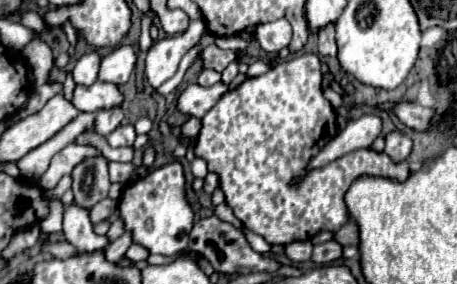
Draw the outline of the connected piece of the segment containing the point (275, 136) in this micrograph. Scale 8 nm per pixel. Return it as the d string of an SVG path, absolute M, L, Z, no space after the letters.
M302 54L292 60L278 62L268 74L258 78L246 78L238 88L228 90L212 110L202 118L202 130L198 134L194 154L208 164L208 172L218 174L220 190L226 196L226 204L234 216L252 232L260 234L268 244L290 244L296 240L310 240L322 230L338 232L348 220L350 212L344 202L344 194L350 184L360 176L380 176L404 182L410 176L410 164L394 164L384 152L358 150L344 154L328 166L308 172L310 160L338 134L336 112L322 94L322 72L316 54Z

